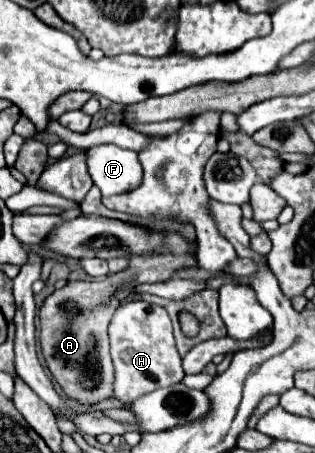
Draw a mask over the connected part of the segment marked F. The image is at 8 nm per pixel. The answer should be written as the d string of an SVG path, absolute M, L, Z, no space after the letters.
M98 145L88 149L88 171L104 197L128 193L142 183L138 153L118 145Z

